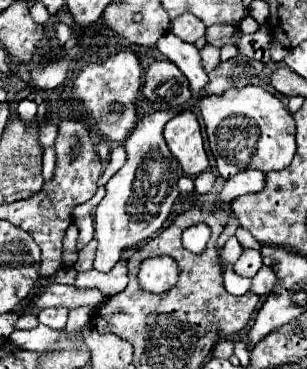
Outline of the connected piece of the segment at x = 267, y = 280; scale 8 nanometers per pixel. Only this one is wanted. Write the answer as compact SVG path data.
M261 267L259 273L253 277L253 283L251 283L251 293L263 297L263 295L269 295L269 291L273 289L275 285L275 273L269 269L269 267Z

